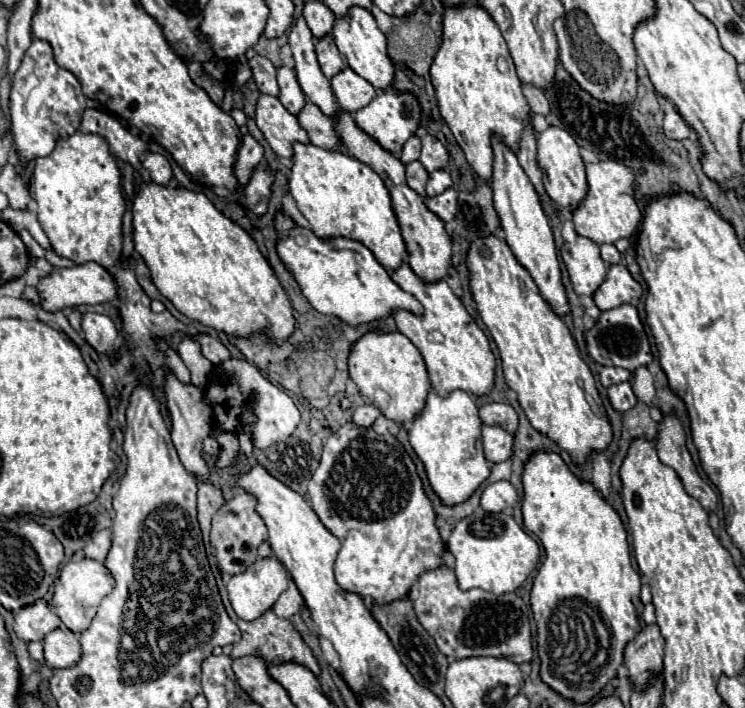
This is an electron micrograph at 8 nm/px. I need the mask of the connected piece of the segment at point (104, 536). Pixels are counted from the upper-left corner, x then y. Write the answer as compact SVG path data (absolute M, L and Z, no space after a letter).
M110 529L98 531L98 533L94 535L94 539L84 547L86 557L90 557L90 559L102 563L102 561L106 559L108 551L110 551L110 541L112 541L112 533L110 533Z

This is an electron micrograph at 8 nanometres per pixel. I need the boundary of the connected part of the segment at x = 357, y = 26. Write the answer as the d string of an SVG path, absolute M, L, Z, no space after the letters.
M354 7L350 9L350 13L342 19L336 19L334 25L334 41L338 45L340 55L346 59L346 63L350 65L350 69L354 73L358 73L360 77L364 77L370 85L374 85L376 89L390 89L396 73L394 73L394 63L390 61L388 53L386 53L386 37L384 33L378 29L376 19L372 17L370 11L362 9L362 7Z

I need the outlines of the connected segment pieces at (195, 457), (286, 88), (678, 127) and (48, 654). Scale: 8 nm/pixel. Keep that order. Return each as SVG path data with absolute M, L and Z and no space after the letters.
M170 371L164 375L164 393L166 393L166 405L170 409L170 417L172 417L172 441L180 455L180 461L190 475L202 481L208 481L208 465L202 457L202 441L212 431L212 415L210 415L210 407L206 407L202 399L204 389L178 381L178 377Z
M280 67L278 69L278 85L280 85L280 103L294 115L298 115L302 111L302 107L306 105L306 95L296 79L296 73L288 67Z
M676 109L666 111L664 115L664 135L668 139L676 139L676 141L684 141L688 139L692 133L692 129L686 125L686 121L678 115Z
M66 627L54 629L50 635L44 637L44 657L50 669L74 667L80 661L80 641Z

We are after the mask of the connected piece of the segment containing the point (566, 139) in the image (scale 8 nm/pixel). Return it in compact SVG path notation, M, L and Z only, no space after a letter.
M548 127L546 131L542 131L538 135L538 163L544 171L544 187L550 199L558 207L576 211L588 193L588 183L586 183L586 169L580 157L580 149L576 141L570 137L570 133L558 127Z

